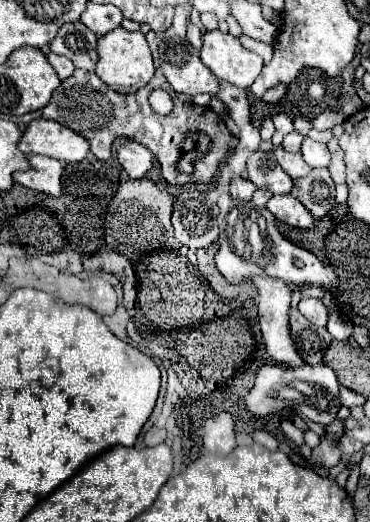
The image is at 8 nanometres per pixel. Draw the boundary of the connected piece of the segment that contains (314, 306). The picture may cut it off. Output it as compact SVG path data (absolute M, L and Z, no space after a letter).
M302 299L300 305L298 305L298 309L314 325L326 327L326 323L328 323L328 309L322 305L320 299Z

